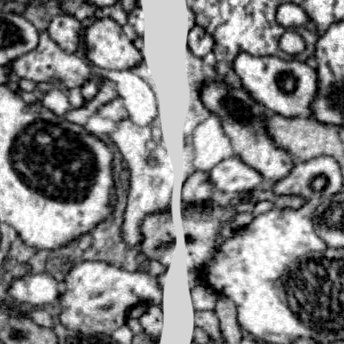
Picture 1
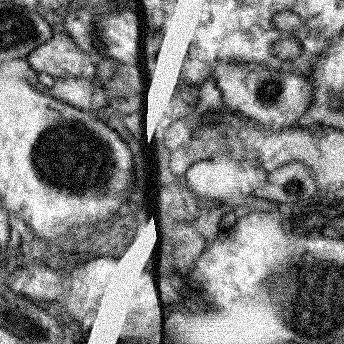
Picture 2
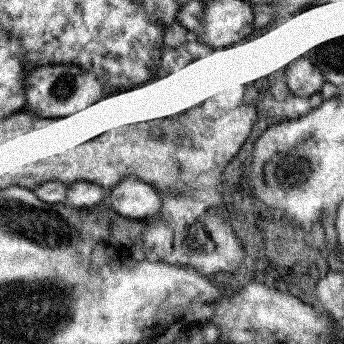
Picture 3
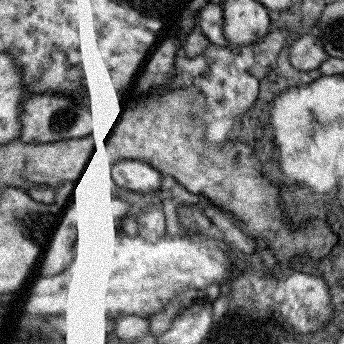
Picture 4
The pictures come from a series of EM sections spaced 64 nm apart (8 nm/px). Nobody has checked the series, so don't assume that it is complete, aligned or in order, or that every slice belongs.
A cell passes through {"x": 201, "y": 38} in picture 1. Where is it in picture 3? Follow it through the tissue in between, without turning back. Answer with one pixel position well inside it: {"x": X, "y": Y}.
{"x": 176, "y": 35}

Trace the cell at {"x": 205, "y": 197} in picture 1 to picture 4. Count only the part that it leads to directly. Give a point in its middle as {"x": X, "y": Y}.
{"x": 151, "y": 225}

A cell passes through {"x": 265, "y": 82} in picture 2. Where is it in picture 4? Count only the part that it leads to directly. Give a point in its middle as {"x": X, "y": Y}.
{"x": 47, "y": 119}

